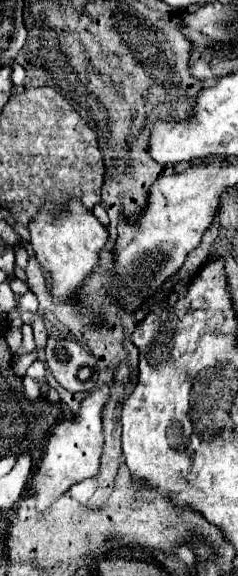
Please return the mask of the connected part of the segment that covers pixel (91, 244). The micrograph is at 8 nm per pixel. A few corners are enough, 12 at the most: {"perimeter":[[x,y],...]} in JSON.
{"perimeter":[[81,202],[31,222],[51,294],[71,306],[101,264],[107,230]]}

